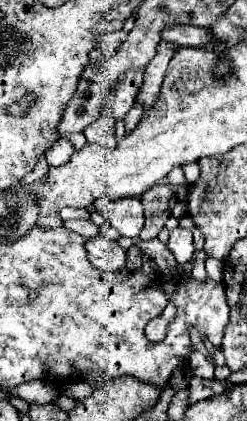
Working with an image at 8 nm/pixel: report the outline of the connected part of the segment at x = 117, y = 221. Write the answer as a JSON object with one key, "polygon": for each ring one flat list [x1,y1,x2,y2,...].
{"polygon":[[129,196,121,200,99,198,95,208,109,220,109,224,127,238,137,238,143,228,143,208,139,196]]}

